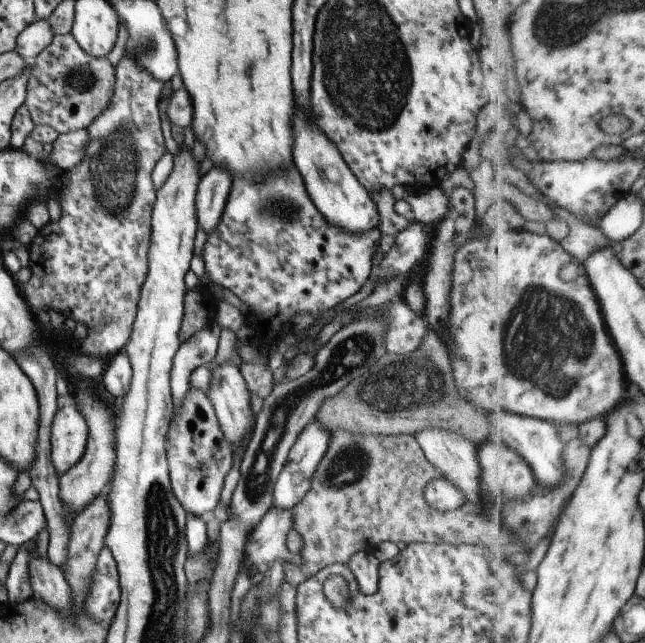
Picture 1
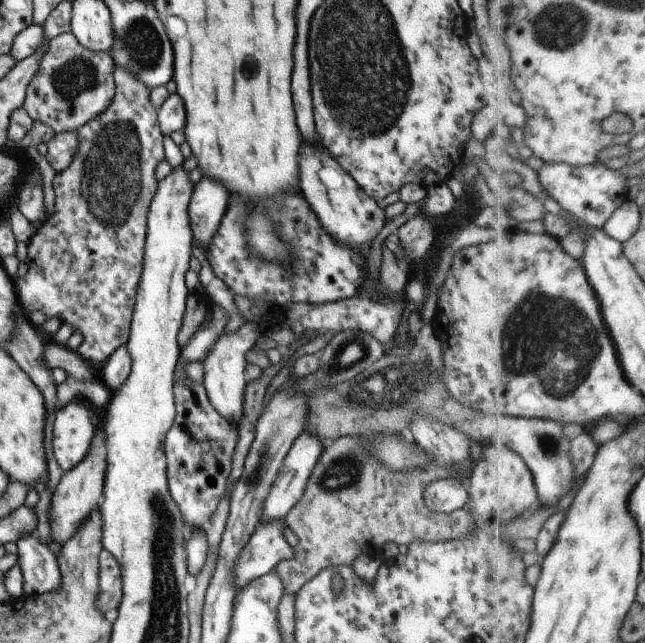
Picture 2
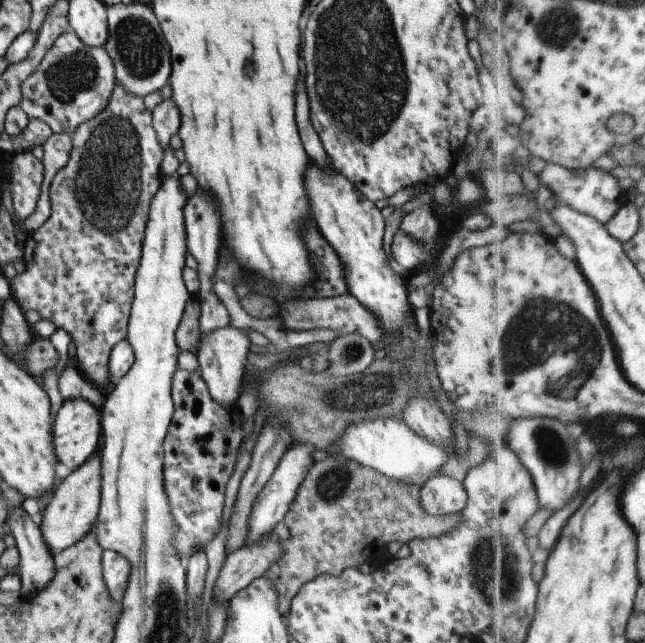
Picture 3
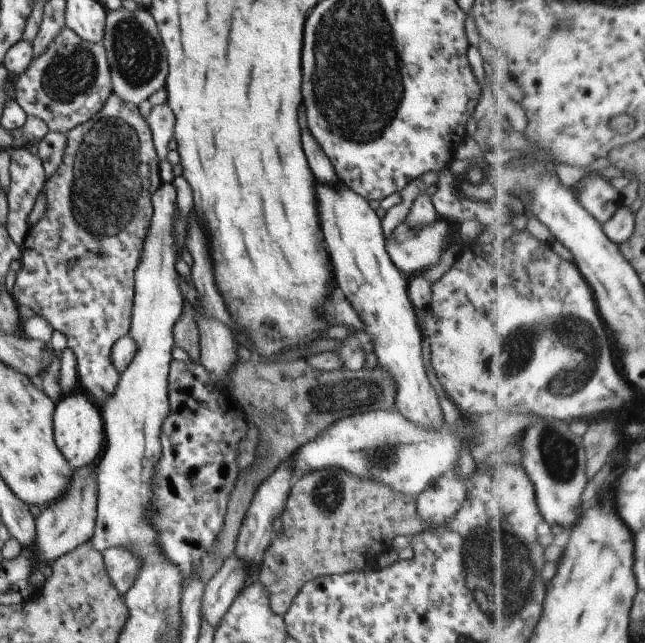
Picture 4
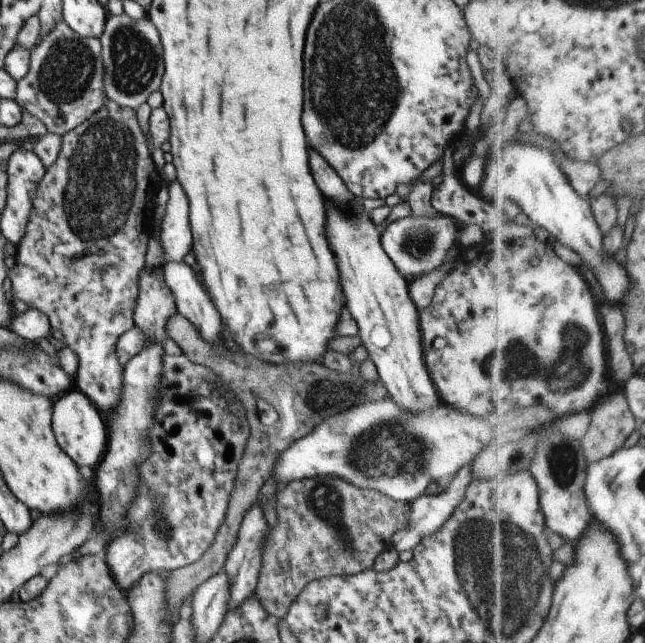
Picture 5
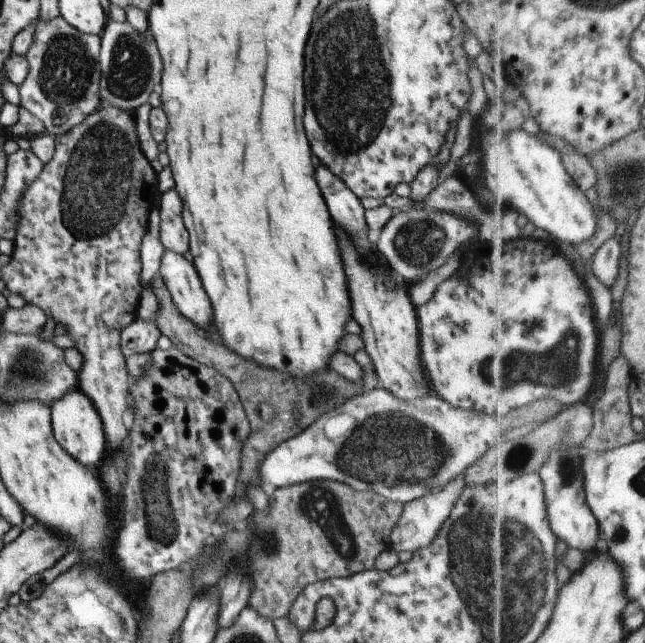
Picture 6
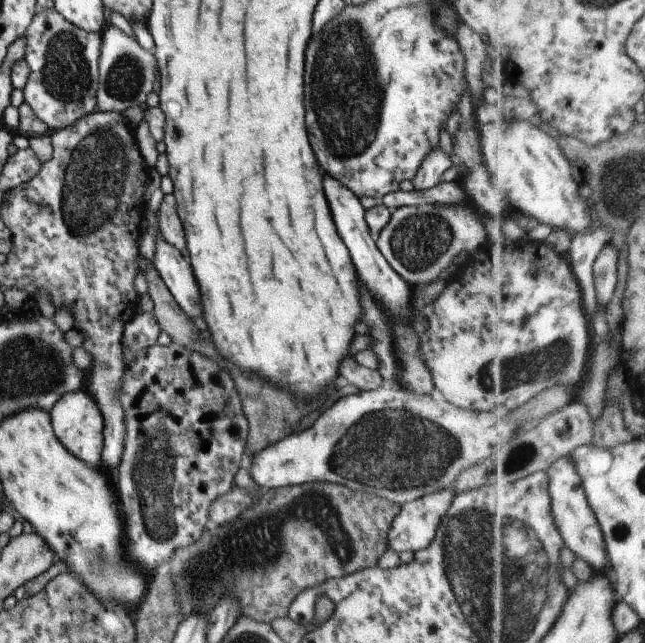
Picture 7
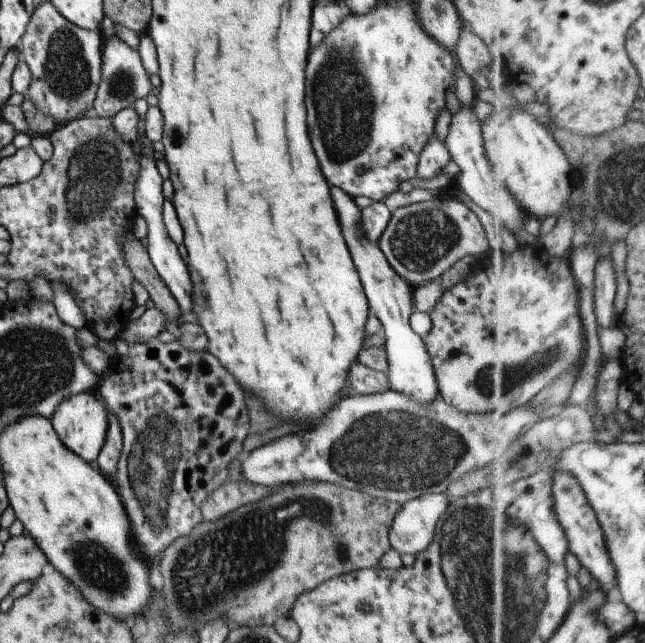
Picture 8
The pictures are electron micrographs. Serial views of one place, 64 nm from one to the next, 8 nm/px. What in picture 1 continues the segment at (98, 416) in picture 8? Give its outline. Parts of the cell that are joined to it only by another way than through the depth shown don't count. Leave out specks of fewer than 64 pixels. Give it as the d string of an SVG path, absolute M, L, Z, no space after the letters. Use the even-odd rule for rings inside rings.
M68 401L53 415L49 456L57 474L67 472L81 458L88 438L87 425L75 403Z

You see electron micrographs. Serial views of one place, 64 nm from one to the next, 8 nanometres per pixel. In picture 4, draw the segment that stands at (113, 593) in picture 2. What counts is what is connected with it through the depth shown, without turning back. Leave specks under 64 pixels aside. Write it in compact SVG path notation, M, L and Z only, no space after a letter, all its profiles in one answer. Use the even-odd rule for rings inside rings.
M106 548L102 553L103 566L105 567L105 574L109 578L109 582L115 588L117 596L122 596L129 590L129 586L133 584L137 570L141 566L139 558L133 556L129 550L125 548Z

